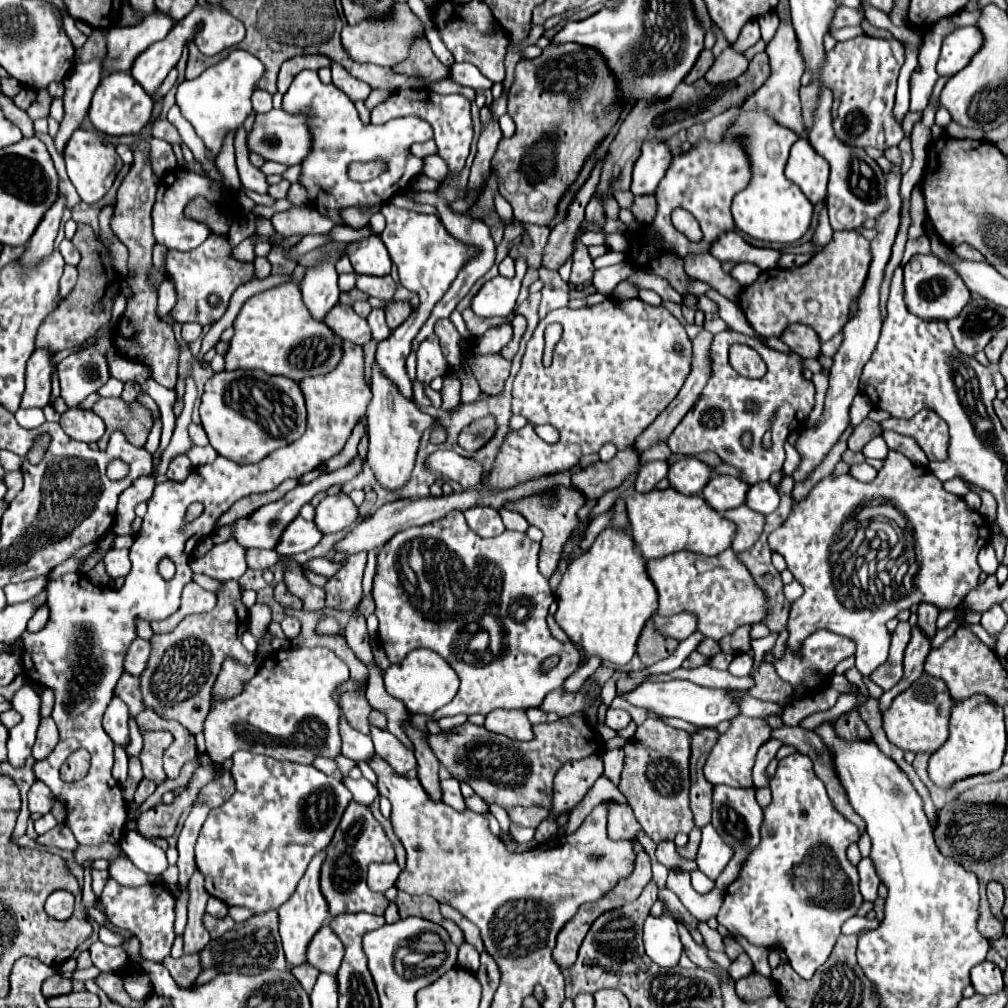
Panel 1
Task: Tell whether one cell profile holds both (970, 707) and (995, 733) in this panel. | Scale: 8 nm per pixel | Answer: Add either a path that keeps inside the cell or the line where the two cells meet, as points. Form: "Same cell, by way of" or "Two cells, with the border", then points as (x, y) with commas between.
Same cell, by way of (968, 718)

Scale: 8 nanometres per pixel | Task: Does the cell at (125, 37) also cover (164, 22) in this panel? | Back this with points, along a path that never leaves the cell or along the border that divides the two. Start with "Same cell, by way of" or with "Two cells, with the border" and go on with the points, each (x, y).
Same cell, by way of (144, 37)

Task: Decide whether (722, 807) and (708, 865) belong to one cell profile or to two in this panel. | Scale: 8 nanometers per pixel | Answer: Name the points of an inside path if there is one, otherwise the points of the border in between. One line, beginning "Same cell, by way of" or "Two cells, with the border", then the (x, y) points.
Two cells, with the border (711, 823), (716, 833), (721, 837), (721, 840), (727, 846), (730, 846), (732, 850), (731, 860), (729, 860), (723, 872), (718, 875), (715, 881)

